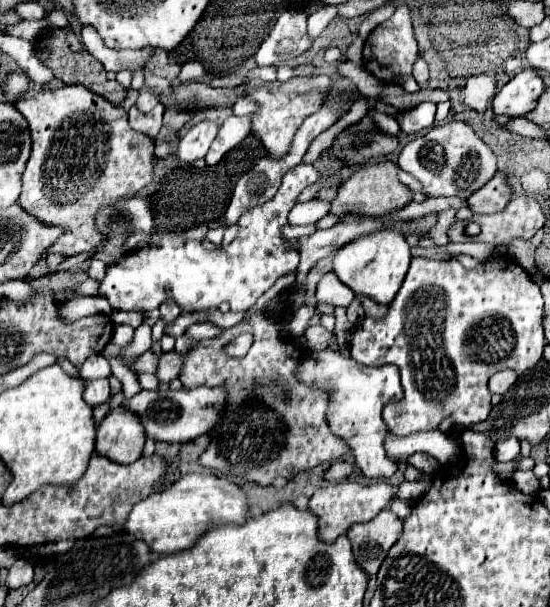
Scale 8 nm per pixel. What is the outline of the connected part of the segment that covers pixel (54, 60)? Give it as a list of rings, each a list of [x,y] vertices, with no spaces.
[[[55,27],[43,29],[43,31],[35,37],[35,41],[33,41],[33,49],[35,49],[37,57],[41,59],[41,63],[43,63],[45,67],[49,67],[49,69],[53,71],[53,75],[55,75],[57,79],[61,79],[63,83],[67,83],[67,85],[83,85],[83,87],[87,87],[89,91],[93,91],[93,93],[105,97],[105,99],[111,101],[113,105],[119,105],[119,103],[125,99],[127,89],[125,89],[123,85],[119,85],[115,79],[109,79],[105,67],[103,67],[93,55],[89,55],[87,51],[73,53],[73,51],[67,47],[67,43],[65,43],[65,31],[63,31],[63,29],[55,29]]]

